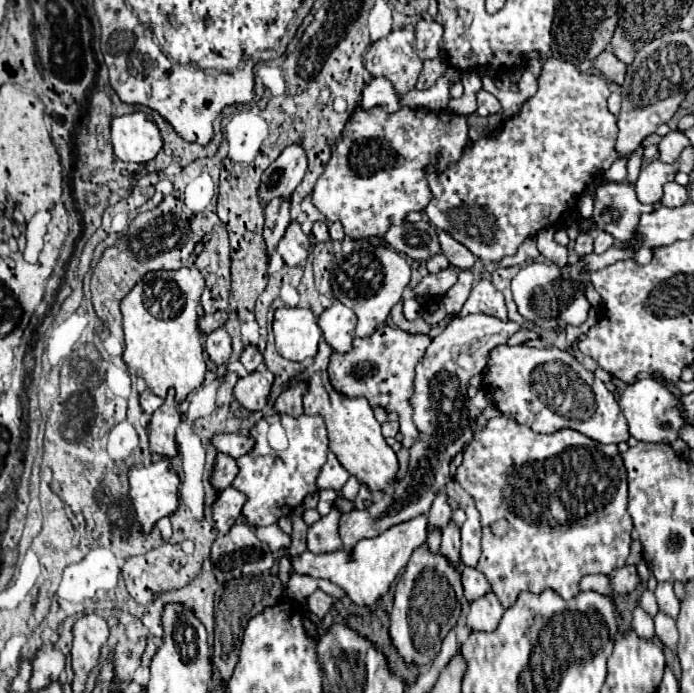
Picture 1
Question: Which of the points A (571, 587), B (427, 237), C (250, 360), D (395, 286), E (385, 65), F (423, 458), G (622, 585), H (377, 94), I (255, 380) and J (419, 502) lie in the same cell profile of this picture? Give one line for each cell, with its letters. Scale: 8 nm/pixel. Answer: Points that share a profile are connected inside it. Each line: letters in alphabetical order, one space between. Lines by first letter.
A
B
C
D
E
F J
G
H
I

